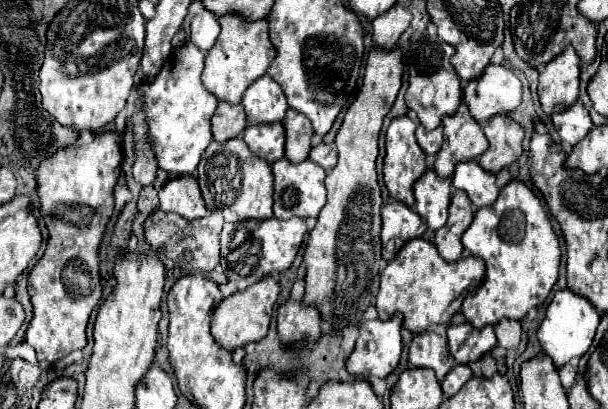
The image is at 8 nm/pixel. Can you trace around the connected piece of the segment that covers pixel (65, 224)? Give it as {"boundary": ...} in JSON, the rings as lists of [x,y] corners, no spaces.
{"boundary":[[[103,132],[89,146],[59,148],[37,166],[37,194],[49,240],[43,258],[29,272],[33,320],[25,342],[35,348],[39,362],[53,364],[87,344],[87,320],[101,298],[97,248],[113,212],[113,186],[119,180],[121,158],[121,136]]]}

